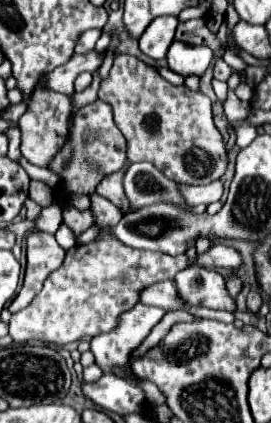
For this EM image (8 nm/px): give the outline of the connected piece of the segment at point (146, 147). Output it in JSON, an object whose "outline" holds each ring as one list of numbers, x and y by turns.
{"outline":[[118,54,98,98,114,108,114,122,128,142,130,162,150,162,178,184,208,184,218,180,228,164,222,134,212,122,210,98,186,86,172,86,142,60]]}

